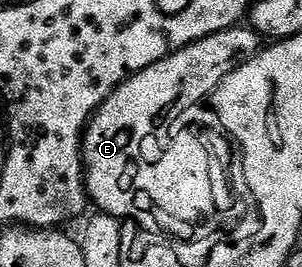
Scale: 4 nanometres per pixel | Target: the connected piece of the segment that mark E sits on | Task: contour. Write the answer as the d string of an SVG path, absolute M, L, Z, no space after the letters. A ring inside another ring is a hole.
M236 26L229 30L221 30L217 34L209 34L209 38L201 38L195 44L185 46L153 62L153 66L127 77L91 117L91 122L83 133L83 171L87 178L87 194L90 203L100 212L126 218L129 214L127 204L131 205L131 200L127 200L127 192L123 192L123 182L131 165L132 156L139 155L139 152L147 152L147 140L155 140L151 132L155 132L159 124L167 124L167 120L171 120L175 112L183 112L187 104L195 104L195 101L206 98L233 69L240 68L257 55L264 44L264 37L260 36L254 28Z

